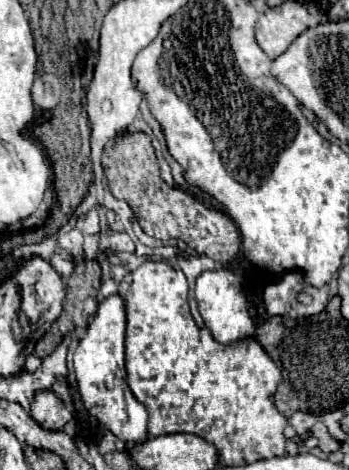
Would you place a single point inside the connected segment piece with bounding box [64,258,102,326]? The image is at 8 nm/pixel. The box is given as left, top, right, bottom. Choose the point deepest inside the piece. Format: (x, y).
(85, 281)

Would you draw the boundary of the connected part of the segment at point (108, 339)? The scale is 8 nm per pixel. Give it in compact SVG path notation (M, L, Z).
M112 294L98 304L96 316L88 326L86 336L80 340L74 352L74 372L78 380L78 392L84 400L86 410L100 424L104 424L116 438L142 444L148 440L148 412L134 398L126 384L124 370L124 332L126 332L126 306L120 294Z

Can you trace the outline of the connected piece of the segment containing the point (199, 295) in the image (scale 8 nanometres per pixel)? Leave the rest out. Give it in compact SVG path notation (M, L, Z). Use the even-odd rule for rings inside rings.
M206 270L196 280L196 302L204 318L204 324L210 328L214 340L222 344L232 344L236 340L248 338L255 333L256 326L246 308L246 294L242 288L242 276L232 270Z

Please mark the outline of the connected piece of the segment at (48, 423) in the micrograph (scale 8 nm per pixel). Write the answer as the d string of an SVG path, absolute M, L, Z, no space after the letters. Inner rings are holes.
M46 390L46 392L38 394L38 398L34 398L34 406L32 406L30 414L44 430L62 430L72 420L72 412L50 390Z

